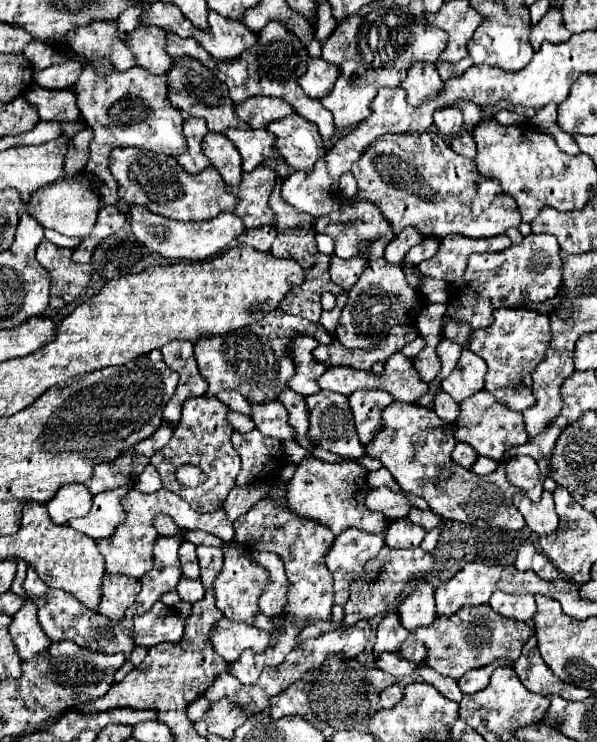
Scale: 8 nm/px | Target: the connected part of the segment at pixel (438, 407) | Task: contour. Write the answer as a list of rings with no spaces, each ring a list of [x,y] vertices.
[[[444,391],[436,393],[436,403],[434,403],[434,411],[436,415],[446,421],[446,423],[454,423],[460,415],[460,407],[458,403],[454,403],[454,399],[450,399],[450,395],[444,395]]]

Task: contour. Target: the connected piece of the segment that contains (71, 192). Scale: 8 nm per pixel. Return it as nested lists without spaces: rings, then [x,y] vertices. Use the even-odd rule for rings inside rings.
[[[84,173],[66,177],[60,183],[44,187],[44,191],[42,189],[36,191],[36,195],[32,195],[30,201],[32,203],[28,203],[26,213],[32,215],[42,227],[54,229],[68,237],[80,237],[80,239],[92,231],[96,223],[96,215],[100,211],[100,191],[90,181],[90,177]]]

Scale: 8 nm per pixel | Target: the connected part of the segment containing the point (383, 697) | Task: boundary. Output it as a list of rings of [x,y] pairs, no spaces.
[[[392,685],[392,687],[388,687],[388,689],[384,689],[382,693],[380,693],[380,707],[384,707],[384,709],[388,709],[388,707],[394,707],[400,699],[402,699],[402,687],[400,685]]]

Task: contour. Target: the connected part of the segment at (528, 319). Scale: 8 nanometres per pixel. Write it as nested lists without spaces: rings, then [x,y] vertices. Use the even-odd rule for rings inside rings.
[[[500,309],[494,311],[494,323],[488,329],[472,331],[468,349],[482,357],[488,365],[484,389],[512,411],[524,411],[536,403],[532,395],[532,371],[542,361],[550,343],[548,315],[532,309]]]

